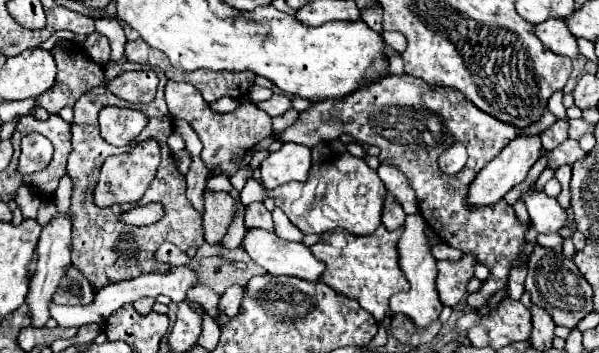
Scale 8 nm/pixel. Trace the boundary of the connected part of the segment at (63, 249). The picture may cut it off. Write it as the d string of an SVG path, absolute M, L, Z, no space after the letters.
M58 212L44 228L38 240L38 264L36 270L30 278L30 286L28 286L28 296L26 296L26 304L28 304L28 316L32 320L34 328L42 328L46 326L48 318L50 318L50 304L52 304L52 296L64 276L64 272L68 272L68 268L72 266L72 220L68 214Z

